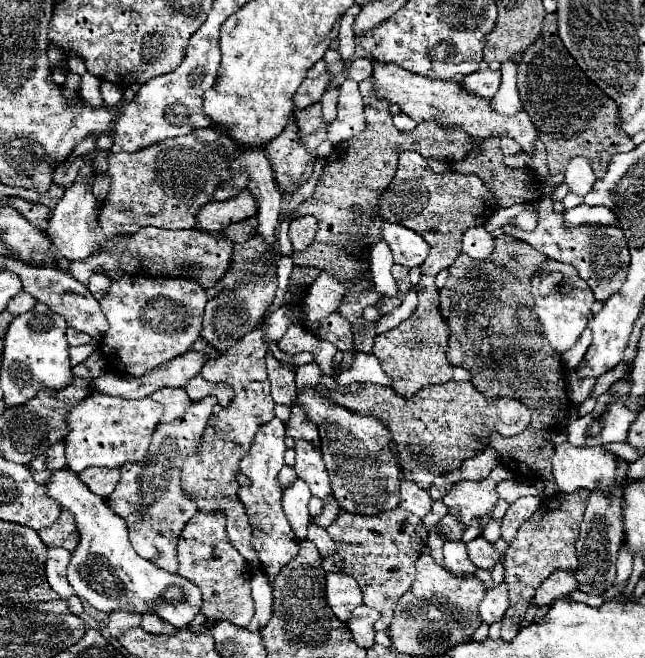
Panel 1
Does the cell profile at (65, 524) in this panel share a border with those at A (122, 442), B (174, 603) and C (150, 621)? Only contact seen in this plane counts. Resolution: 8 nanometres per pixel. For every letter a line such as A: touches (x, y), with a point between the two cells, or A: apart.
A: apart
B: touches (76, 526)
C: apart

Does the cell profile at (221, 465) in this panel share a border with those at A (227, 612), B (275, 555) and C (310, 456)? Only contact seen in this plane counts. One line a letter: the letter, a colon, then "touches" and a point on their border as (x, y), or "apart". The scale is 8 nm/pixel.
A: touches (228, 538)
B: touches (250, 527)
C: apart

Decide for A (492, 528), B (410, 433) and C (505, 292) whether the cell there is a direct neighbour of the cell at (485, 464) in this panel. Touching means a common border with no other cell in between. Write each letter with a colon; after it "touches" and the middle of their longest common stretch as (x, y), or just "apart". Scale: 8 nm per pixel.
A: apart
B: touches (464, 460)
C: touches (496, 452)

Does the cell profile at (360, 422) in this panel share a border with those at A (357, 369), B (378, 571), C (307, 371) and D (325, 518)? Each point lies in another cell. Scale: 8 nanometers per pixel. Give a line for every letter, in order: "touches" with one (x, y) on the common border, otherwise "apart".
A: apart
B: touches (369, 514)
C: touches (305, 388)
D: touches (337, 501)

